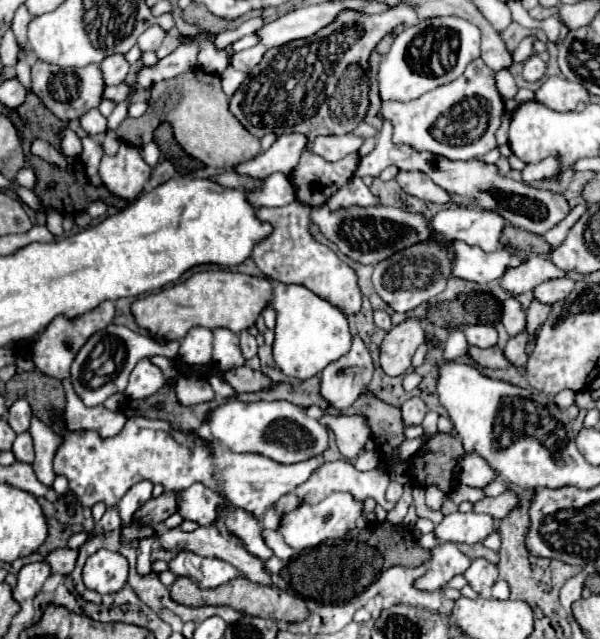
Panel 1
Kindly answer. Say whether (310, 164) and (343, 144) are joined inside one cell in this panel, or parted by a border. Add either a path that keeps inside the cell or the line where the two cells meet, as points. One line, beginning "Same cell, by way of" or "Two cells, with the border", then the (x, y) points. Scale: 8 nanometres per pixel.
Two cells, with the border (311, 144), (310, 151), (329, 162), (342, 160), (344, 157), (358, 152)

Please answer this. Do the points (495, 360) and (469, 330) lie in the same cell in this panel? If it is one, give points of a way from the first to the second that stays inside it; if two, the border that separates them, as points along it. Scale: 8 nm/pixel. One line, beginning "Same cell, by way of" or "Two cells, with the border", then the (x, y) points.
Two cells, with the border (469, 346), (488, 348), (495, 347), (499, 344)

